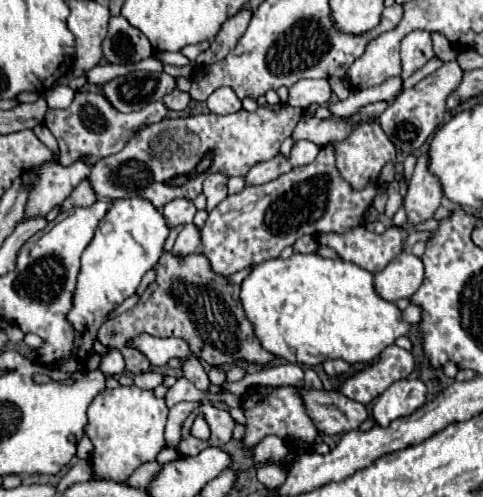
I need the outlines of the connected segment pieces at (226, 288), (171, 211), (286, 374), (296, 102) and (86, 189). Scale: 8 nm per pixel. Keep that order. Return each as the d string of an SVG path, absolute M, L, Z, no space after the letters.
M164 252L156 264L156 270L158 278L148 286L140 302L124 314L118 314L116 318L104 322L98 332L98 340L108 350L122 352L126 372L142 374L150 368L150 360L140 350L130 346L130 340L138 338L140 334L150 334L156 338L184 338L188 340L190 352L196 358L214 366L236 364L238 360L266 364L274 358L260 346L258 338L254 336L252 324L248 322L248 318L244 318L244 310L240 306L240 300L236 298L238 286L228 284L226 278L220 278L218 274L212 274L212 268L202 254L176 258L170 252Z
M178 198L178 200L172 200L164 206L162 210L166 222L170 228L176 228L176 226L184 226L184 224L190 224L194 214L196 214L196 208L190 200L184 200L184 198Z
M280 364L280 366L270 366L264 368L256 374L244 376L240 382L224 382L224 390L240 396L248 386L254 384L266 384L266 386L300 386L304 382L304 372L298 364Z
M298 80L290 88L290 96L286 100L288 106L298 106L298 108L308 108L312 104L326 104L332 96L332 88L328 80Z
M88 180L80 182L76 186L76 190L62 202L60 210L66 212L66 210L72 210L72 208L78 208L78 206L92 206L96 202L96 194L92 194L92 188L88 186Z

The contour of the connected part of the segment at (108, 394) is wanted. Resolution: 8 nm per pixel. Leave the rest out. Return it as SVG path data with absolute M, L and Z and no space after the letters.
M118 386L98 394L88 408L86 436L94 444L90 458L94 476L98 480L126 480L140 464L150 462L164 448L164 428L170 408L164 398L156 398L154 392L140 390L138 386Z

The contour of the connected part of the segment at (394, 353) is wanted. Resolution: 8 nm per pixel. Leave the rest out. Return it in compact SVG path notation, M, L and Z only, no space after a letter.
M392 344L384 348L384 354L380 354L380 358L374 364L346 378L338 390L354 402L370 404L392 382L404 378L404 362L414 362L412 354Z

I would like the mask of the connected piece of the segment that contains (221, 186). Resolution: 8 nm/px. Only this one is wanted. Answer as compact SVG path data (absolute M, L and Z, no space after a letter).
M210 174L204 180L204 196L208 198L206 210L212 210L216 204L220 204L228 196L226 182L228 182L228 178L224 174Z

